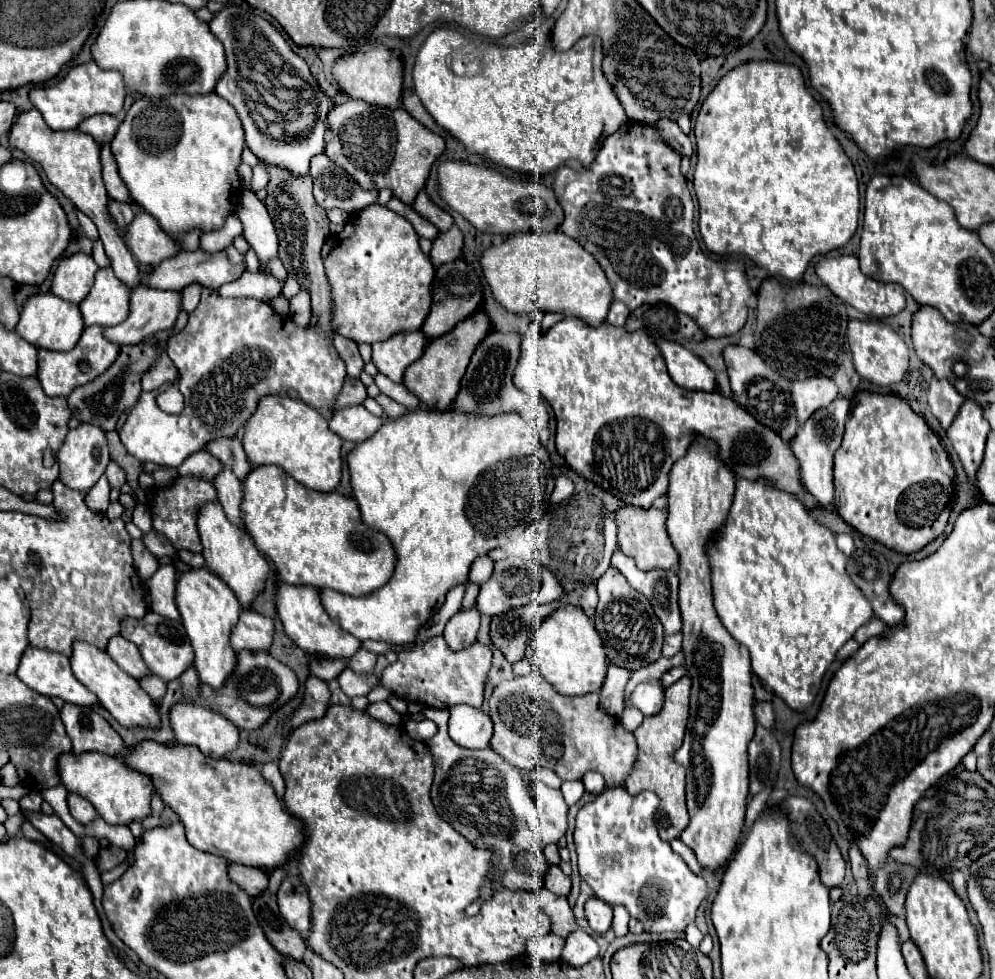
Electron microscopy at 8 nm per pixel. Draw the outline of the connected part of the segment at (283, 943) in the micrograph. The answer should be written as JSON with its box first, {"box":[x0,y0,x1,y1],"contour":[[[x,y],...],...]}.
{"box":[252,867,306,959],"contour":[[[276,867],[272,871],[268,871],[268,887],[264,893],[260,893],[258,897],[252,899],[252,909],[256,913],[256,919],[260,923],[260,927],[264,929],[268,941],[282,953],[282,955],[290,955],[294,959],[302,959],[304,951],[306,951],[306,941],[288,927],[288,923],[284,923],[284,917],[278,911],[276,905],[276,891],[282,883],[282,879],[288,877],[288,869],[286,867]]]}

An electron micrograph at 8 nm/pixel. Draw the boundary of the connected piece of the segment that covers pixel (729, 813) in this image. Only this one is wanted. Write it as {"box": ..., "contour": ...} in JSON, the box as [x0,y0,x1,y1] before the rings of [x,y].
{"box":[666,437,756,869],"contour":[[[696,437],[688,447],[686,455],[678,459],[678,463],[670,471],[668,485],[668,521],[666,531],[668,537],[680,555],[680,611],[684,619],[684,645],[682,651],[686,655],[686,669],[692,677],[692,697],[690,697],[690,719],[686,727],[686,737],[682,747],[676,751],[674,761],[686,769],[686,805],[690,813],[690,825],[682,831],[680,839],[696,853],[698,863],[708,869],[718,869],[730,861],[734,847],[742,835],[744,827],[744,811],[748,797],[748,755],[746,745],[754,737],[756,721],[752,713],[754,693],[750,683],[750,655],[748,651],[732,639],[732,635],[722,625],[714,603],[712,603],[712,587],[710,587],[710,563],[706,559],[706,541],[710,533],[714,533],[726,519],[732,497],[734,497],[734,471],[718,457],[718,447],[708,437]]]}

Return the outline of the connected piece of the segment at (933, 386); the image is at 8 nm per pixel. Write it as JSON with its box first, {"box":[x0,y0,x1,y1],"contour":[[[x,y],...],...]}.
{"box":[928,377,964,429],"contour":[[[934,377],[930,381],[928,405],[944,429],[950,427],[950,423],[954,421],[962,403],[964,403],[964,397],[952,387],[952,383],[948,383],[948,379]]]}

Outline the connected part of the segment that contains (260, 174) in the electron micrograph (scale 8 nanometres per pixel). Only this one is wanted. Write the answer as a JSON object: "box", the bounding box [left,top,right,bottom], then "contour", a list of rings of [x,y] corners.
{"box":[250,165,268,191],"contour":[[[258,165],[252,169],[254,171],[254,177],[252,177],[252,185],[250,185],[250,191],[258,191],[258,189],[264,189],[266,183],[268,183],[268,175],[264,169],[260,169]]]}

